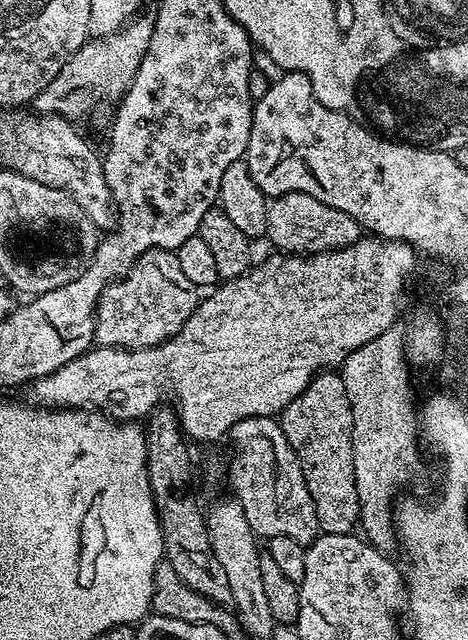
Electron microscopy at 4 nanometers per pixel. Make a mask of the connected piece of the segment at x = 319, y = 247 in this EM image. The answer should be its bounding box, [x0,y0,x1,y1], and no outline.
[264,193,363,255]

